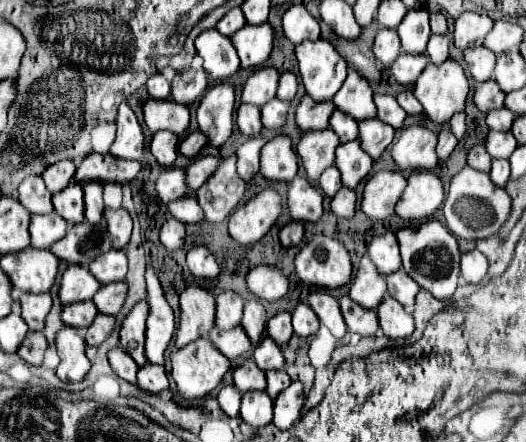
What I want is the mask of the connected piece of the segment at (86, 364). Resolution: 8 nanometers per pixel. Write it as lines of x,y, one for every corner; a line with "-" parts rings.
62,328
56,336
56,352
60,356
60,364
56,368
56,376
62,382
80,382
90,370
90,360
84,354
86,342
76,328

